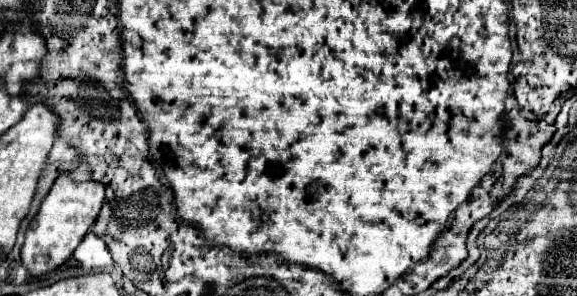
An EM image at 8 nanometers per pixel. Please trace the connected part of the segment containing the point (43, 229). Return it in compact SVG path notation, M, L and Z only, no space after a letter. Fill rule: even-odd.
M71 171L61 173L55 179L49 195L43 199L37 215L31 219L29 229L25 233L25 243L21 247L21 261L33 277L57 269L73 255L75 247L89 233L89 227L95 223L101 211L103 191L105 187L101 183L75 181Z

